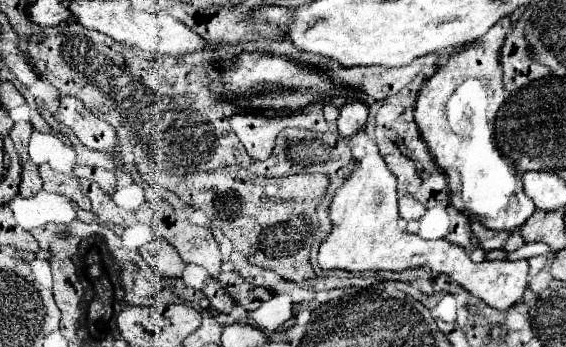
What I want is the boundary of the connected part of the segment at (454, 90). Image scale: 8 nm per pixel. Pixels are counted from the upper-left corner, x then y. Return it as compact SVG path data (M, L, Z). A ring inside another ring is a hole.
M504 17L466 51L452 55L446 65L424 81L414 107L420 137L446 175L452 205L494 231L514 231L536 211L532 199L520 187L512 161L494 143L494 119L504 103L500 49L508 29L510 17Z

